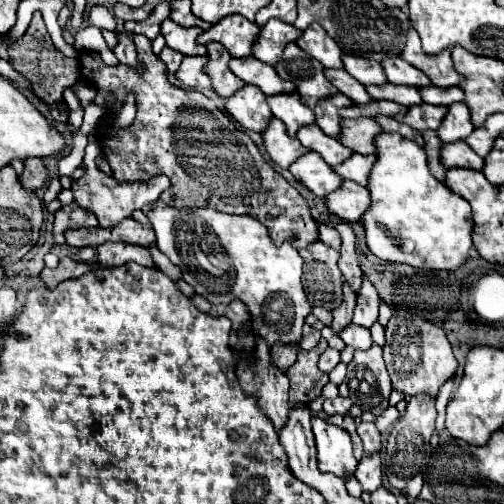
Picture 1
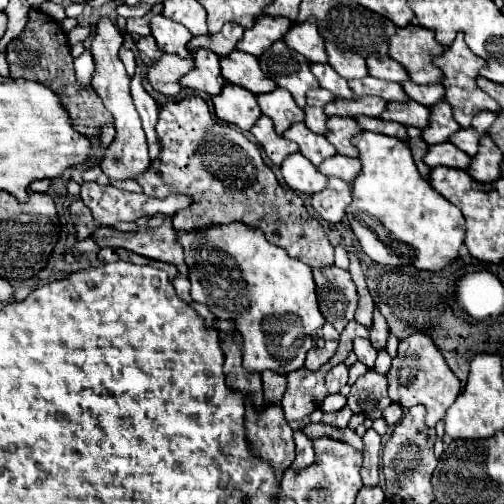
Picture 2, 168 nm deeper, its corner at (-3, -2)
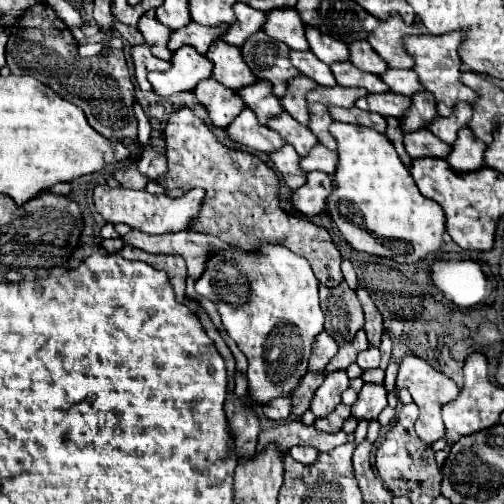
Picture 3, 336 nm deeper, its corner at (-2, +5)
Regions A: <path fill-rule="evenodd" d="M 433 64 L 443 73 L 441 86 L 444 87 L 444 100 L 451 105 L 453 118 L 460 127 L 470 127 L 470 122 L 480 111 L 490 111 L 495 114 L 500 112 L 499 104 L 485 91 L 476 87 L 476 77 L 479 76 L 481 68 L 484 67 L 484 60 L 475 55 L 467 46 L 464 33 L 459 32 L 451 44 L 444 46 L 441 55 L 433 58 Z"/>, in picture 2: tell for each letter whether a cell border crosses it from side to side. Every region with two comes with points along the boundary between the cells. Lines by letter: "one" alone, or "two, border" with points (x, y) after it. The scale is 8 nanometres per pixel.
A: one

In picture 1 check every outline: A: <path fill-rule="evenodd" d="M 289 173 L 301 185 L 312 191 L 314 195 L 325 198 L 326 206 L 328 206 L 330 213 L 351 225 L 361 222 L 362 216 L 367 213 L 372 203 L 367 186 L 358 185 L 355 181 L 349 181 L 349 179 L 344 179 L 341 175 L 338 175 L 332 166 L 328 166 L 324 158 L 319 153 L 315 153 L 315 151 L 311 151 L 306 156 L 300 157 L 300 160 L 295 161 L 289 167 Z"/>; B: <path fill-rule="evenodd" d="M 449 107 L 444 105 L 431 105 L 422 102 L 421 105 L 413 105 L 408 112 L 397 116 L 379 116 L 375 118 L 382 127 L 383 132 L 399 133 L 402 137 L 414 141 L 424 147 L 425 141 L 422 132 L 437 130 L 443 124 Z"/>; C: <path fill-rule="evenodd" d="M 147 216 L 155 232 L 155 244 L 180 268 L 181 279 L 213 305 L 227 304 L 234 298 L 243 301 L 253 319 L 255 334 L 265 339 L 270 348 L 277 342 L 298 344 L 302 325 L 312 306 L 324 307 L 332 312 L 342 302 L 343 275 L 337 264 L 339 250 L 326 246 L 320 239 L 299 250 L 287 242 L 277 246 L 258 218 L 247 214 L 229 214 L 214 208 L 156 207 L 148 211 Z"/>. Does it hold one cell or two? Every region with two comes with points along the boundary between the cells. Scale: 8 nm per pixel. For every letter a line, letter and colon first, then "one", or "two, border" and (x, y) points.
A: two, border (345, 179), (335, 191), (332, 191), (325, 198)
B: two, border (396, 119), (409, 126), (421, 132)
C: two, border (299, 250), (298, 254), (304, 263), (302, 265), (301, 277), (303, 292), (311, 306)

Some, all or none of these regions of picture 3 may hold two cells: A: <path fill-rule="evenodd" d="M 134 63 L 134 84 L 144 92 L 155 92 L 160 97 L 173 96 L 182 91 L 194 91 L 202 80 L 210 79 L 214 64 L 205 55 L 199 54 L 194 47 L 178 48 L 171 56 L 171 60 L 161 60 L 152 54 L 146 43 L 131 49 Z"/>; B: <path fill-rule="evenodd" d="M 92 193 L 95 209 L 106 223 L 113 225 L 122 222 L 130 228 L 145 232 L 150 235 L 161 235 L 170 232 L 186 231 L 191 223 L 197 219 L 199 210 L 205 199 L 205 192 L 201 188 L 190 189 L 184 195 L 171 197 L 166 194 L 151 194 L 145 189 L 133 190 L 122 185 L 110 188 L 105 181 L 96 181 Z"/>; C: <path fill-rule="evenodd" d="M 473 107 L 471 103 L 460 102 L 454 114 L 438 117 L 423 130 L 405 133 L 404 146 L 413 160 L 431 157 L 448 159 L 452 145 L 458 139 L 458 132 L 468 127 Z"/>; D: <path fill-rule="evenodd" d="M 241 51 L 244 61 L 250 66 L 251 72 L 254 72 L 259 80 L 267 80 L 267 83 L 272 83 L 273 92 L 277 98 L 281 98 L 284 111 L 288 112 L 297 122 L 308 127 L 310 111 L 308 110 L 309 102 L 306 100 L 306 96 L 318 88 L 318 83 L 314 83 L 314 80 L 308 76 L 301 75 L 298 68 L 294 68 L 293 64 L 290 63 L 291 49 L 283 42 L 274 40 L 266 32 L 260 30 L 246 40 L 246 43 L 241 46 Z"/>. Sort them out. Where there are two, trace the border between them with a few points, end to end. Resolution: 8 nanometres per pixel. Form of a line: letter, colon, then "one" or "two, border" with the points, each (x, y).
A: two, border (171, 60), (170, 66), (167, 69), (163, 71), (153, 70), (146, 76), (153, 91)
B: one
C: two, border (426, 127), (439, 139), (443, 139), (451, 145)
D: two, border (301, 75), (295, 75), (288, 81), (282, 98)

